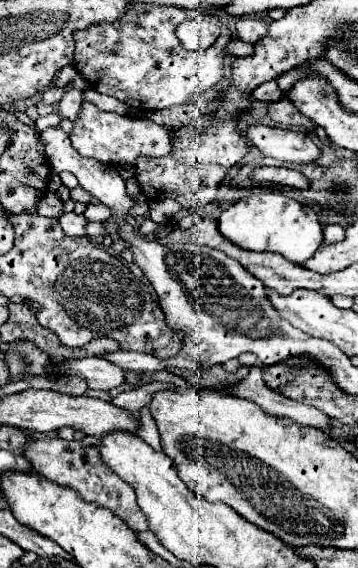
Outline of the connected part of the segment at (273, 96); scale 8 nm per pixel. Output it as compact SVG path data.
M271 80L271 82L263 82L263 84L259 84L259 86L251 92L251 96L253 96L255 100L261 100L261 102L265 102L265 104L271 104L271 102L281 100L283 92L279 92L279 86Z

